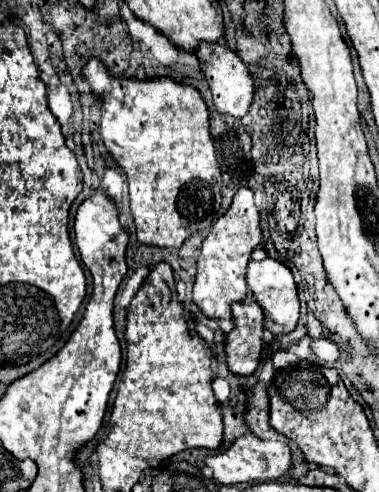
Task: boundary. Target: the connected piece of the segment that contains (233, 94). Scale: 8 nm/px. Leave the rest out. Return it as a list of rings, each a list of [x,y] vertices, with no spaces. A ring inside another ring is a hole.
[[[200,42],[196,56],[200,60],[200,70],[208,80],[208,86],[214,96],[214,106],[222,114],[230,114],[234,118],[242,118],[250,104],[252,104],[252,94],[254,94],[254,82],[248,74],[248,68],[240,60],[238,52],[232,50],[226,42]]]

